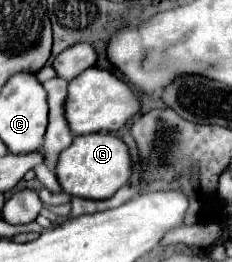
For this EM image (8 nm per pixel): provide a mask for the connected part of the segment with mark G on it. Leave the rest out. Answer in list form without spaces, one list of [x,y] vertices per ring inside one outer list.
[[[86,134],[76,136],[74,142],[60,154],[56,176],[62,184],[64,192],[70,196],[90,198],[90,200],[104,200],[110,198],[120,186],[124,186],[130,178],[130,156],[126,144],[114,134]]]

